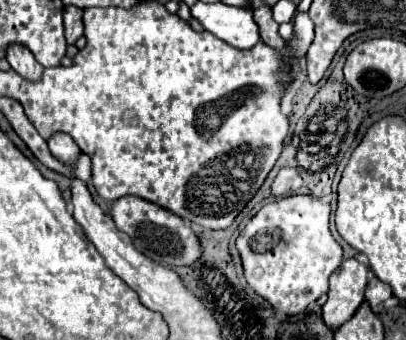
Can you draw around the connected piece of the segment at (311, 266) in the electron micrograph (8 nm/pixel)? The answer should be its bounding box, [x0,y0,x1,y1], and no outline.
[235,195,343,315]

